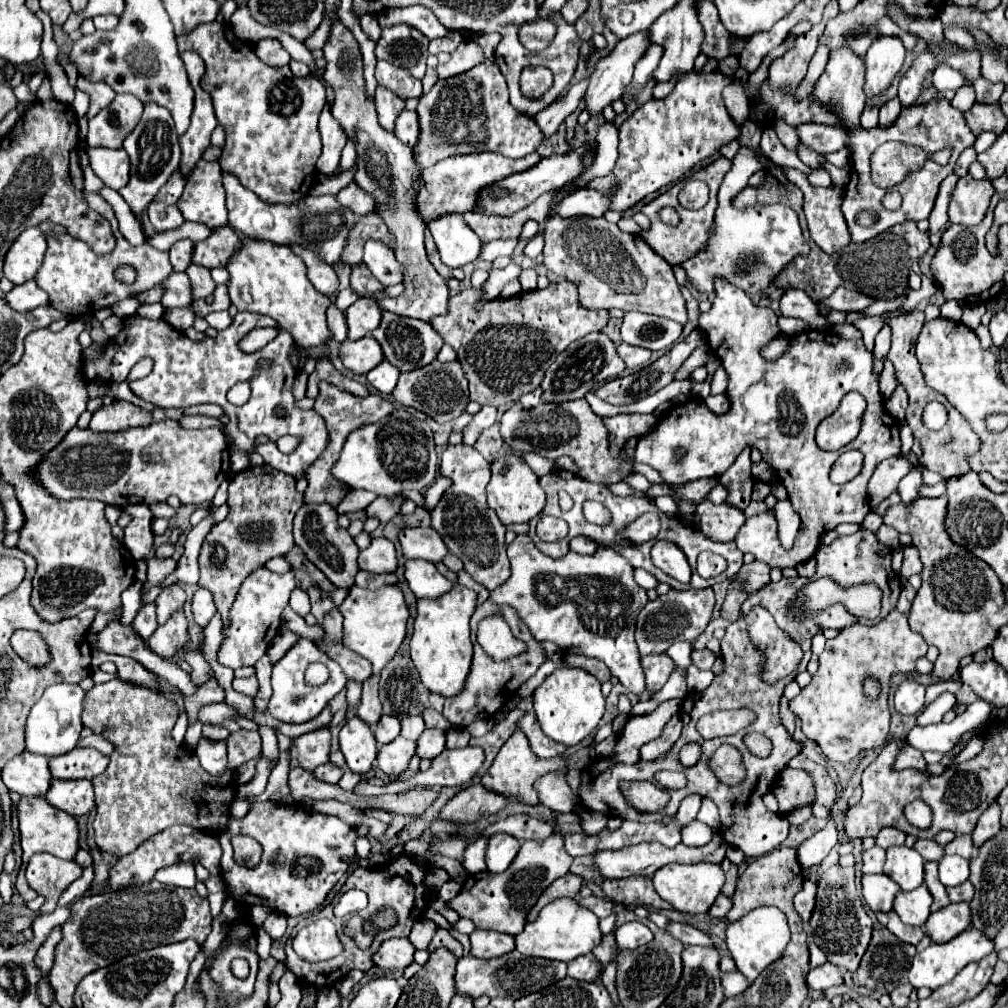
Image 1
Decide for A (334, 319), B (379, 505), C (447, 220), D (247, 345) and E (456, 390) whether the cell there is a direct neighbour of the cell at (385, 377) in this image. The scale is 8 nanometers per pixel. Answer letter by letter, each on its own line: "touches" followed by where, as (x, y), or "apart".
A: apart
B: apart
C: apart
D: apart
E: touches (395, 384)

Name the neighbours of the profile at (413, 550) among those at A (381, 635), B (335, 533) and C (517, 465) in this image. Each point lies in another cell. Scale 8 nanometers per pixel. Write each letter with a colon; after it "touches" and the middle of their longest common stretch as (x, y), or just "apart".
A: apart
B: apart
C: apart

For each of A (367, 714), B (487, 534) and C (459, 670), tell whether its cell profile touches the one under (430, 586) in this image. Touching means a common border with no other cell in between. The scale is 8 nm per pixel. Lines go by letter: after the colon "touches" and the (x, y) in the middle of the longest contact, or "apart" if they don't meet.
A: apart
B: apart
C: touches (437, 596)

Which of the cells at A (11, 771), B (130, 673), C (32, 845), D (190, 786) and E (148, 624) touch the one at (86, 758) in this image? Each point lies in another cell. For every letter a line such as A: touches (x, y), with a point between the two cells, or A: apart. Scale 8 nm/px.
A: touches (49, 769)
B: apart
C: apart
D: touches (103, 770)
E: apart

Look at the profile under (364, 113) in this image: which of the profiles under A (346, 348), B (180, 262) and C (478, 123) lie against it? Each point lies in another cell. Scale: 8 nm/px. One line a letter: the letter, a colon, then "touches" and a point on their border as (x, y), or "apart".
A: apart
B: apart
C: touches (416, 160)

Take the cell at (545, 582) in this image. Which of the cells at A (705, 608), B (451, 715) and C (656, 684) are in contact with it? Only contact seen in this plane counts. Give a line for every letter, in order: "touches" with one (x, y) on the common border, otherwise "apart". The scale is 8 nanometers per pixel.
A: touches (635, 628)
B: touches (517, 617)
C: touches (642, 672)

